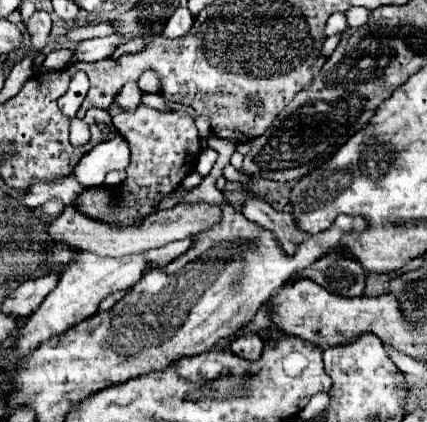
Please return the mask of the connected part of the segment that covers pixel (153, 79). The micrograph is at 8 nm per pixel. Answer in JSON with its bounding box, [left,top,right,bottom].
[137,71,159,93]

